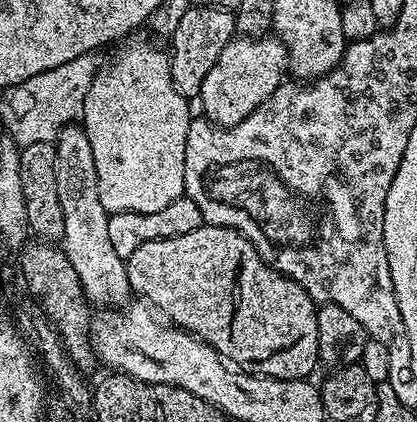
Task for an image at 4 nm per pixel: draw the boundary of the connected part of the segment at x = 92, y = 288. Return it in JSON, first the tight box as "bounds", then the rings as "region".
{"bounds":[53,124,133,308],"region":[[[70,124],[58,131],[53,145],[57,166],[57,196],[61,196],[61,212],[65,218],[65,232],[61,243],[67,254],[73,272],[79,277],[83,297],[95,308],[123,308],[132,301],[133,291],[127,275],[127,263],[117,252],[113,252],[113,243],[109,241],[109,217],[103,206],[97,206],[95,216],[91,218],[71,218],[71,138],[81,138],[82,125]]]}

